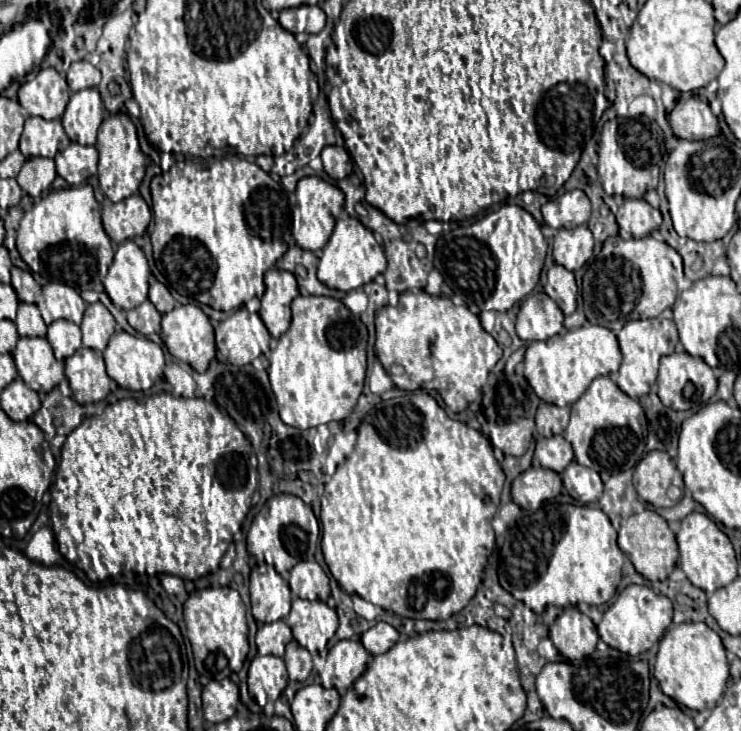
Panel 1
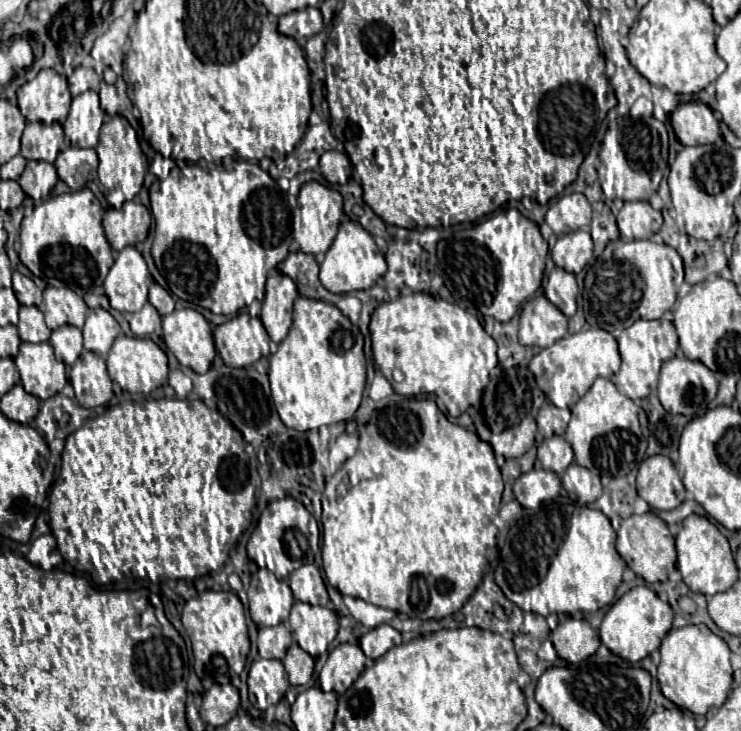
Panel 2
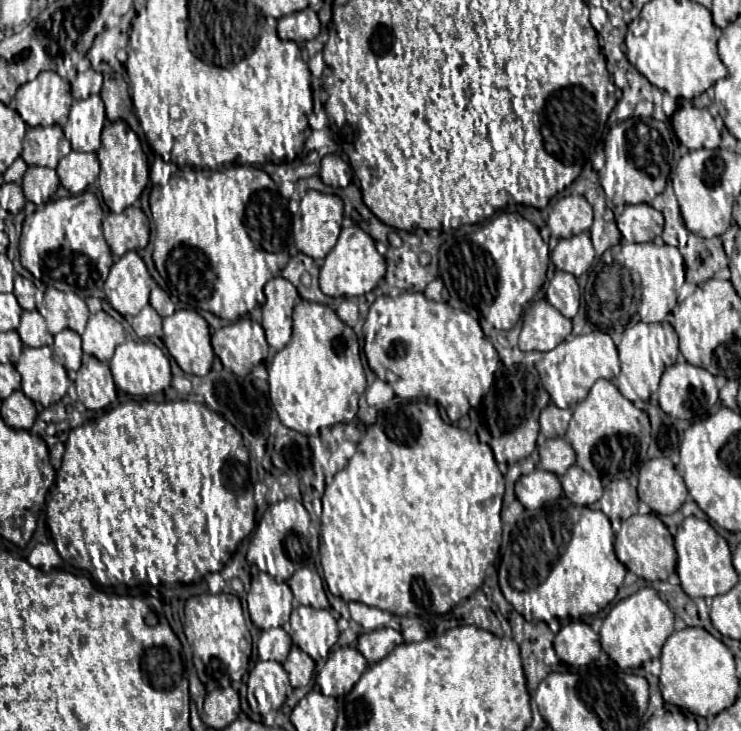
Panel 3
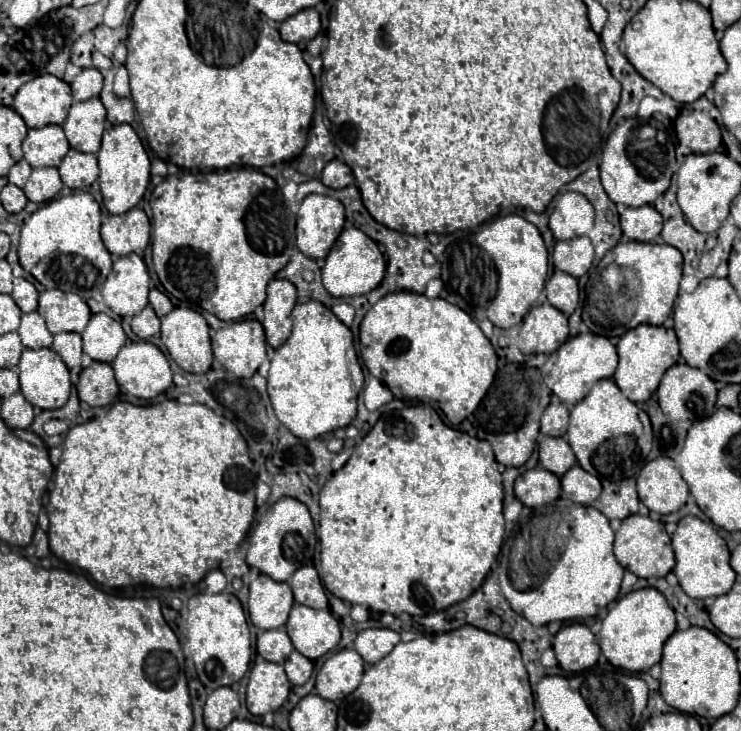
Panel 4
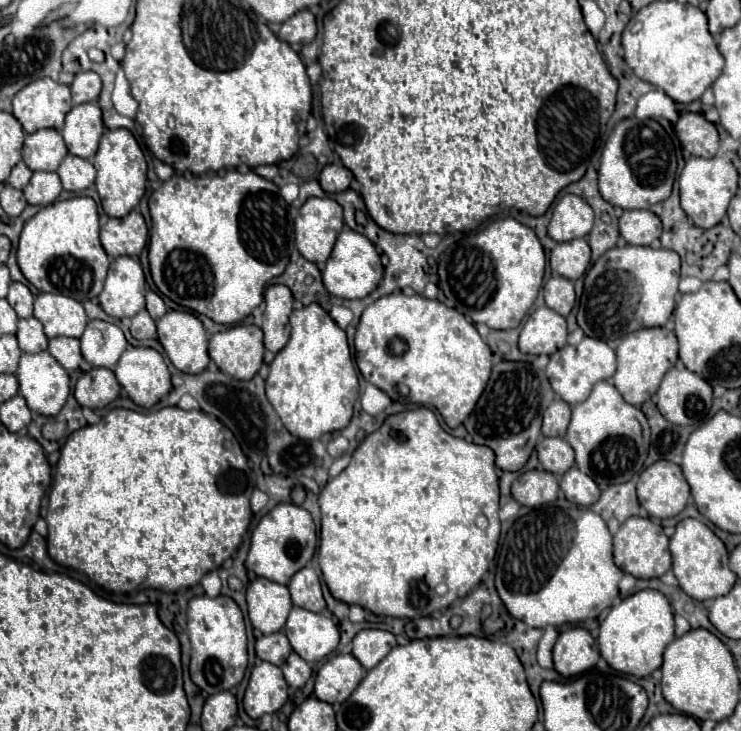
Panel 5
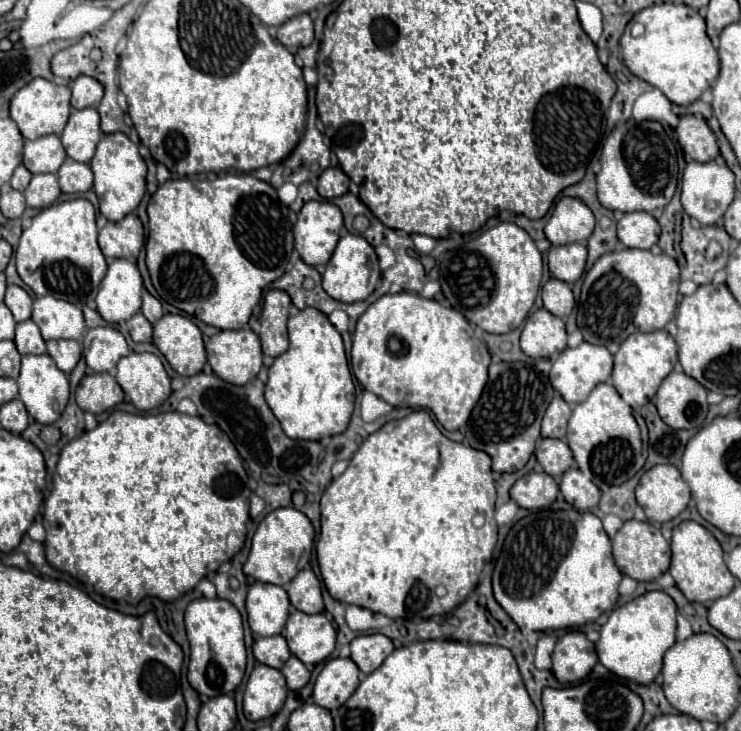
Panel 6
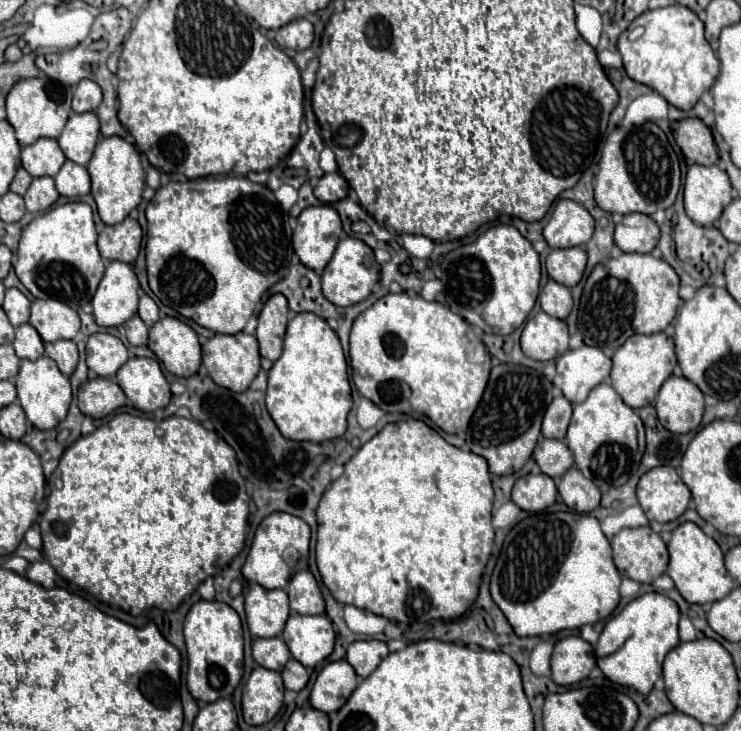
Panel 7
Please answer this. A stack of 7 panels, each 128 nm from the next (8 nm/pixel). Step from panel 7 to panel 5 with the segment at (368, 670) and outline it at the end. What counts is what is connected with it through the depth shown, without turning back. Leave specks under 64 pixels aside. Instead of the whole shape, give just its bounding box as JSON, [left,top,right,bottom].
[352,630,396,670]

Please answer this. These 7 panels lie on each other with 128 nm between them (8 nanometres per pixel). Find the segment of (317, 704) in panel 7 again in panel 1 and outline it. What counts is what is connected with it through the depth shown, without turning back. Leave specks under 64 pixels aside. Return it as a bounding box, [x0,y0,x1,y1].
[322,640,370,694]

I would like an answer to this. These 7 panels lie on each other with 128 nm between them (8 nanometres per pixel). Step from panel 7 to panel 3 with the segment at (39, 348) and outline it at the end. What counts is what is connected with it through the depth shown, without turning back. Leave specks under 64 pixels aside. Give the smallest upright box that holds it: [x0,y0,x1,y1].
[18,312,52,348]

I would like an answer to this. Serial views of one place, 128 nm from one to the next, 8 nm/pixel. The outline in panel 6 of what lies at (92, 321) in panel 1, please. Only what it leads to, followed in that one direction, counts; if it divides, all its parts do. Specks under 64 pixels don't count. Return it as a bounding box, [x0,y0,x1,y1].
[84,326,128,372]

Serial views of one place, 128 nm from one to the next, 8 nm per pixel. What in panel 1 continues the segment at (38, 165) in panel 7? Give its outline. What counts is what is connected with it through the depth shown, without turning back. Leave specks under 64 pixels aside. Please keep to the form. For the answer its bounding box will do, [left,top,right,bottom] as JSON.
[20,118,70,158]

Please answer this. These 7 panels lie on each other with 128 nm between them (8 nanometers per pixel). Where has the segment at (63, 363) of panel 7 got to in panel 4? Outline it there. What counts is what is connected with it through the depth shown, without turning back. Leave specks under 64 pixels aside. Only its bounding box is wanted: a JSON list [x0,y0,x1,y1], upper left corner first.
[52,332,82,368]

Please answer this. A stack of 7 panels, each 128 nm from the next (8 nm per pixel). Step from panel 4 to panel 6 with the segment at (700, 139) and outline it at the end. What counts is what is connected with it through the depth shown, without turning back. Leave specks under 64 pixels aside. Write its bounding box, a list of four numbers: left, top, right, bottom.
[676,116,718,162]

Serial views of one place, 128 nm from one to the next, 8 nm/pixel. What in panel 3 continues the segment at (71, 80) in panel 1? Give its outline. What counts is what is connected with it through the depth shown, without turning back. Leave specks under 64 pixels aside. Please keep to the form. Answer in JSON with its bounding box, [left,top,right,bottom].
[72,68,102,100]

